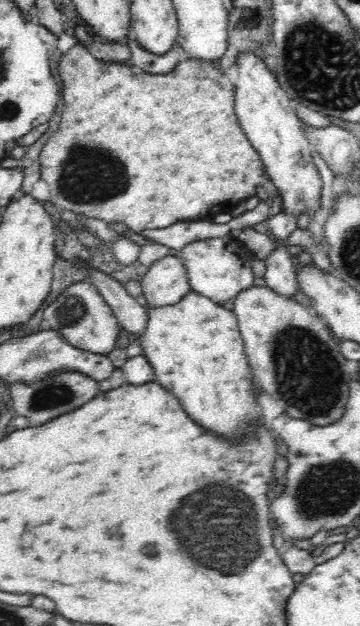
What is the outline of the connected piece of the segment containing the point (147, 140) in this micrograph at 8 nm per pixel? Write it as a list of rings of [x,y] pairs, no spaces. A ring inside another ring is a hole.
[[[78,41],[73,48],[61,54],[59,73],[64,83],[63,97],[65,100],[61,127],[55,136],[43,146],[43,152],[41,152],[41,176],[47,182],[52,201],[56,206],[72,210],[77,214],[85,214],[87,217],[99,218],[105,222],[127,221],[131,225],[131,229],[138,231],[144,228],[165,228],[174,222],[186,221],[187,219],[213,222],[213,216],[220,213],[230,213],[242,199],[253,196],[257,186],[263,186],[270,199],[280,199],[279,187],[271,178],[259,149],[255,148],[249,141],[241,121],[239,121],[239,115],[235,111],[233,82],[225,75],[219,60],[191,55],[179,59],[172,70],[149,73],[129,61],[99,58],[91,52],[91,49],[83,41]]]

